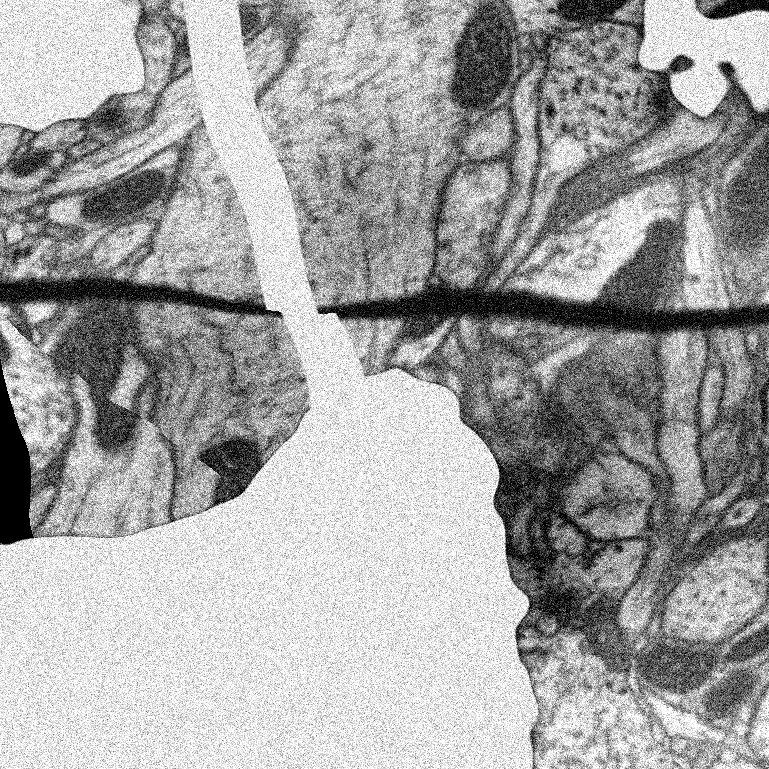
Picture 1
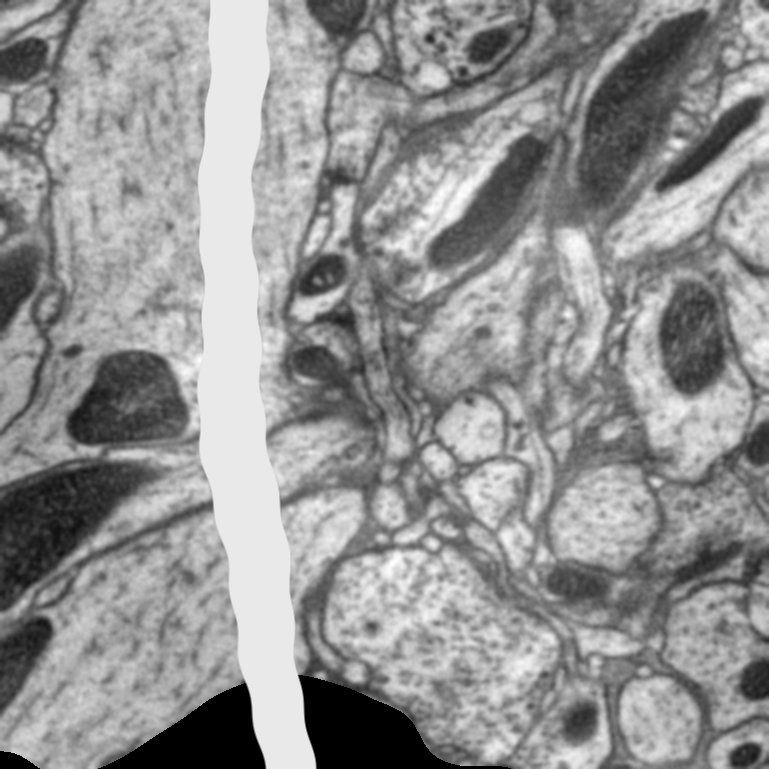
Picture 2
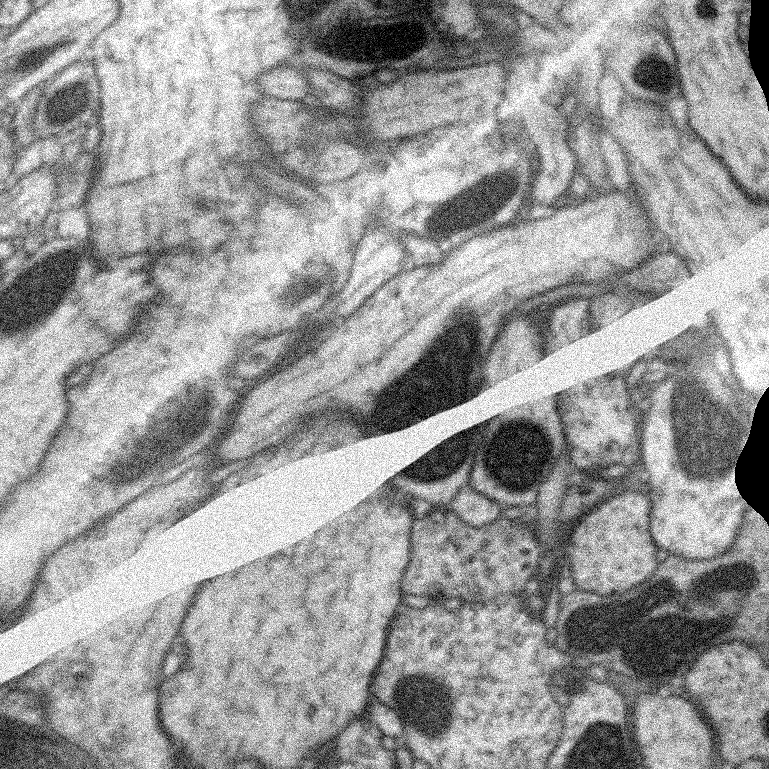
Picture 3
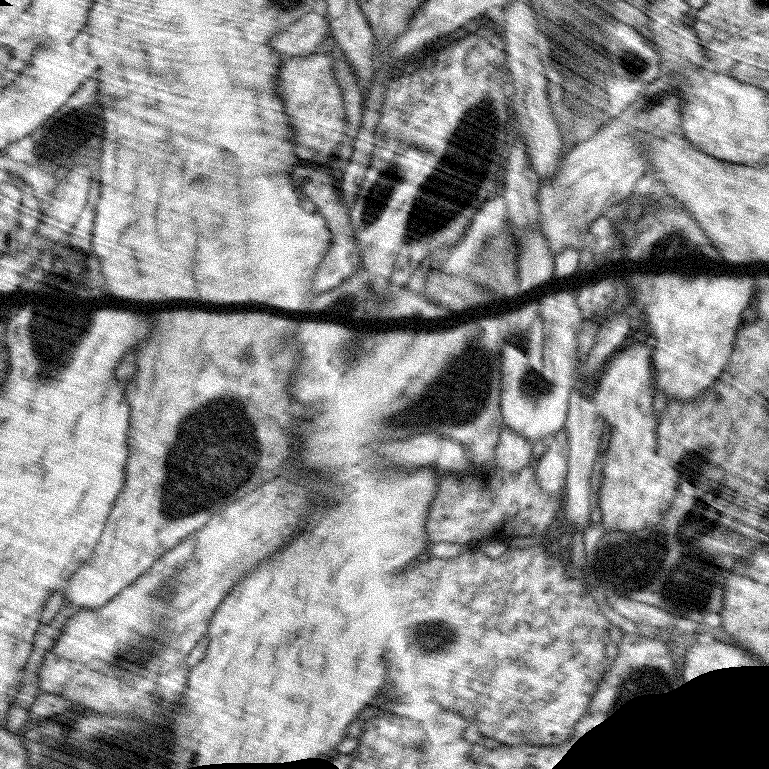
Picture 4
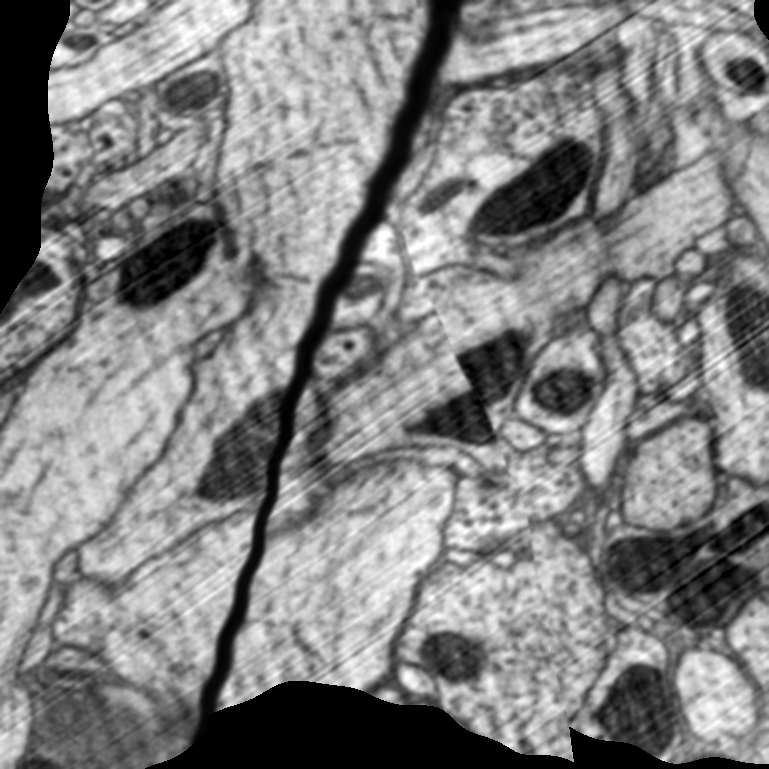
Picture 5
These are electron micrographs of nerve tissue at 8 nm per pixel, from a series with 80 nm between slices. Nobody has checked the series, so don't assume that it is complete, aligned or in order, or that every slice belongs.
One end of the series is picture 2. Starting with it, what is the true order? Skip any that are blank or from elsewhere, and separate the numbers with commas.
2, 1, 4, 5, 3

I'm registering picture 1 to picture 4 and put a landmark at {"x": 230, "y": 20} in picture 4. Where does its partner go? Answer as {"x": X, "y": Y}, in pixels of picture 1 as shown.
{"x": 412, "y": 106}

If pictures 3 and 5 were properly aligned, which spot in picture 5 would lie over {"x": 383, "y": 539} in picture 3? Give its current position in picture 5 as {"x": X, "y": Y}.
{"x": 430, "y": 493}

